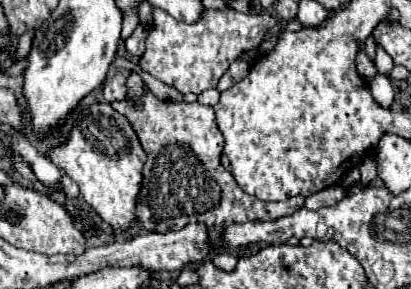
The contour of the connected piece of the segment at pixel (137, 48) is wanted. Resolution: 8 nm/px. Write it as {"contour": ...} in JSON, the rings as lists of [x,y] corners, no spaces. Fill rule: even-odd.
{"contour":[[[138,25],[138,29],[134,31],[134,35],[126,41],[126,49],[128,49],[130,55],[140,57],[140,55],[144,53],[144,41],[146,41],[146,35],[148,35],[146,27],[144,27],[144,25]]]}

